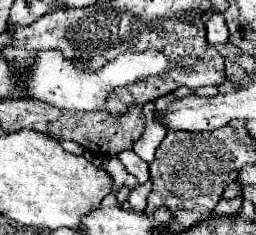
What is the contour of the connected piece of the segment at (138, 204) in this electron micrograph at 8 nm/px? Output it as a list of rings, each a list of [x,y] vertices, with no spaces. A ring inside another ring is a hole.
[[[146,182],[146,184],[138,184],[132,192],[130,192],[130,196],[128,196],[128,202],[130,202],[130,206],[134,208],[134,210],[138,210],[138,212],[142,212],[144,208],[146,208],[146,204],[148,204],[148,194],[150,194],[150,190],[152,190],[152,184],[150,182]]]

